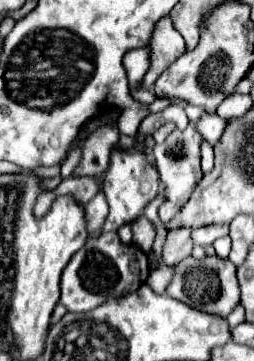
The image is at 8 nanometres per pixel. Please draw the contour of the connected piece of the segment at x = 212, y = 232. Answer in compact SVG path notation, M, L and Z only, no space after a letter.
M217 224L194 229L192 232L192 240L194 244L202 244L208 246L212 244L216 238L222 238L228 234L228 226L226 224Z

